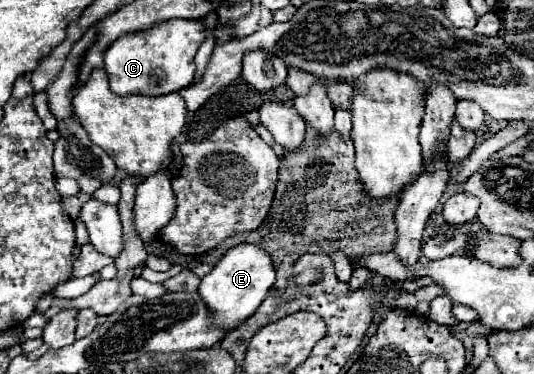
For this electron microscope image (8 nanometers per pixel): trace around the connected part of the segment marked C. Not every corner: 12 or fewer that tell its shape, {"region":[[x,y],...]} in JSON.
{"region":[[201,20],[157,22],[103,54],[115,94],[189,86]]}

